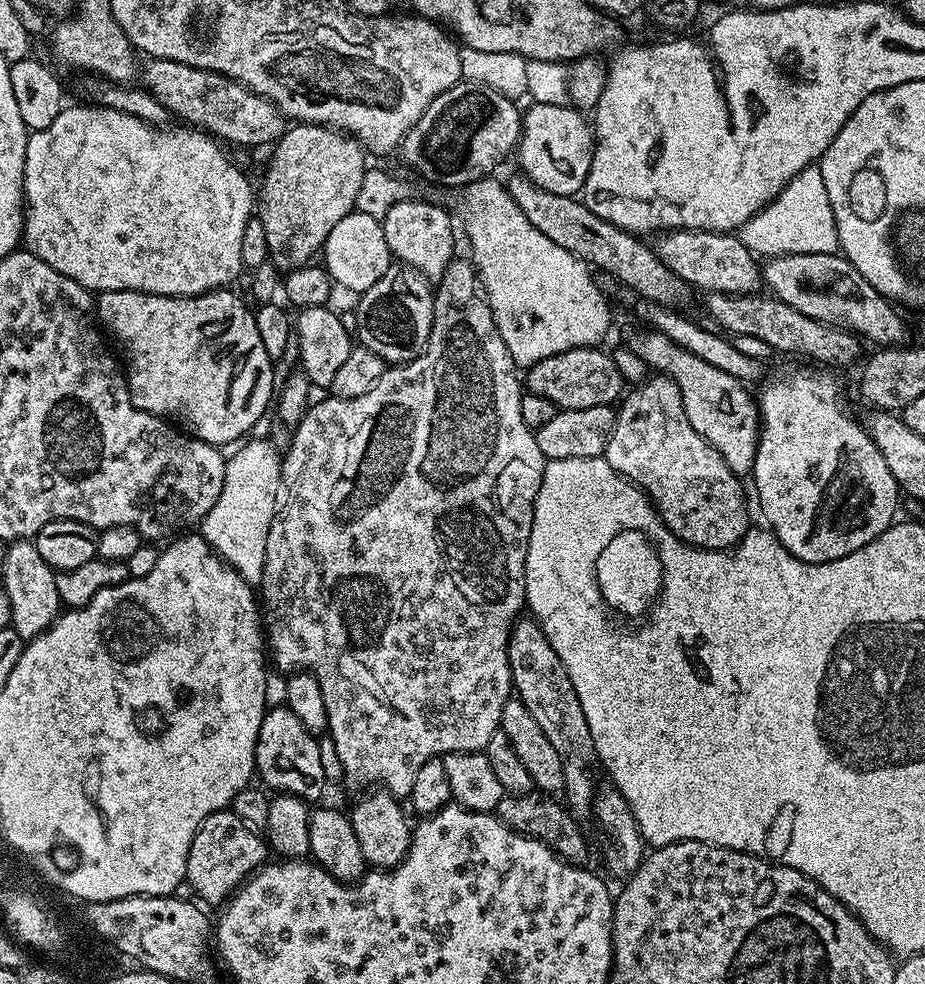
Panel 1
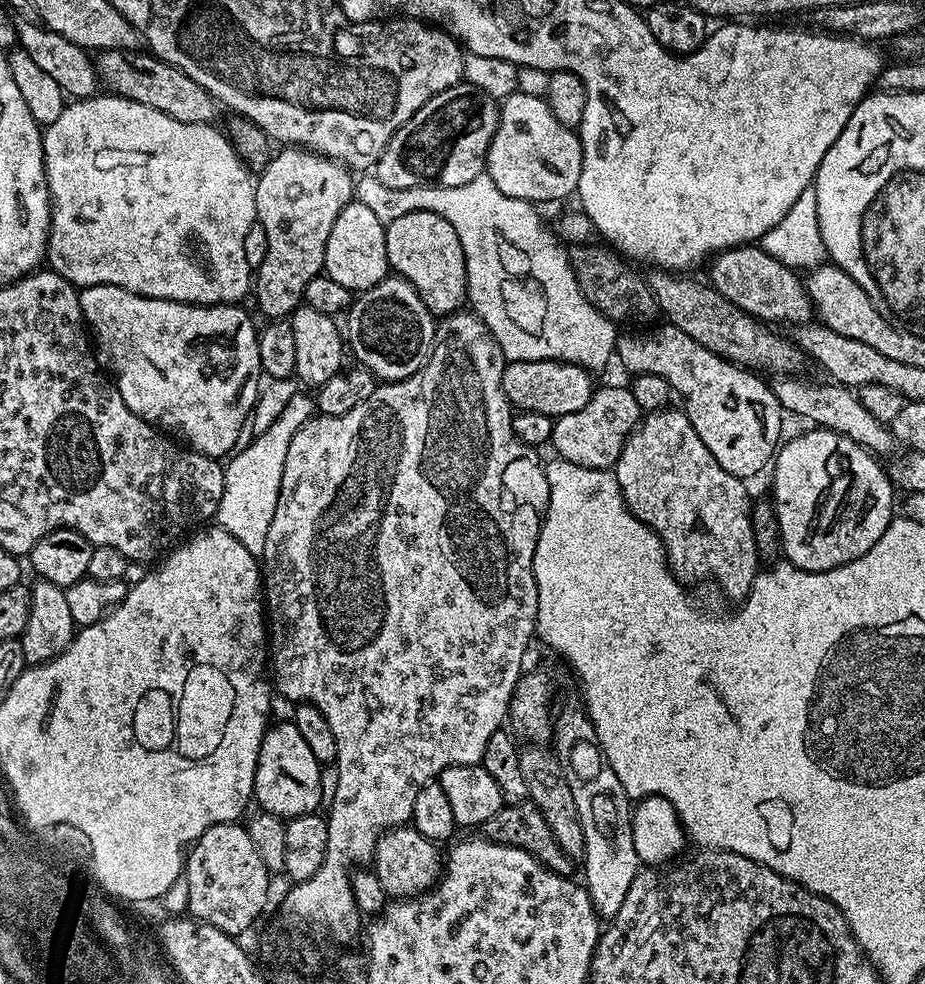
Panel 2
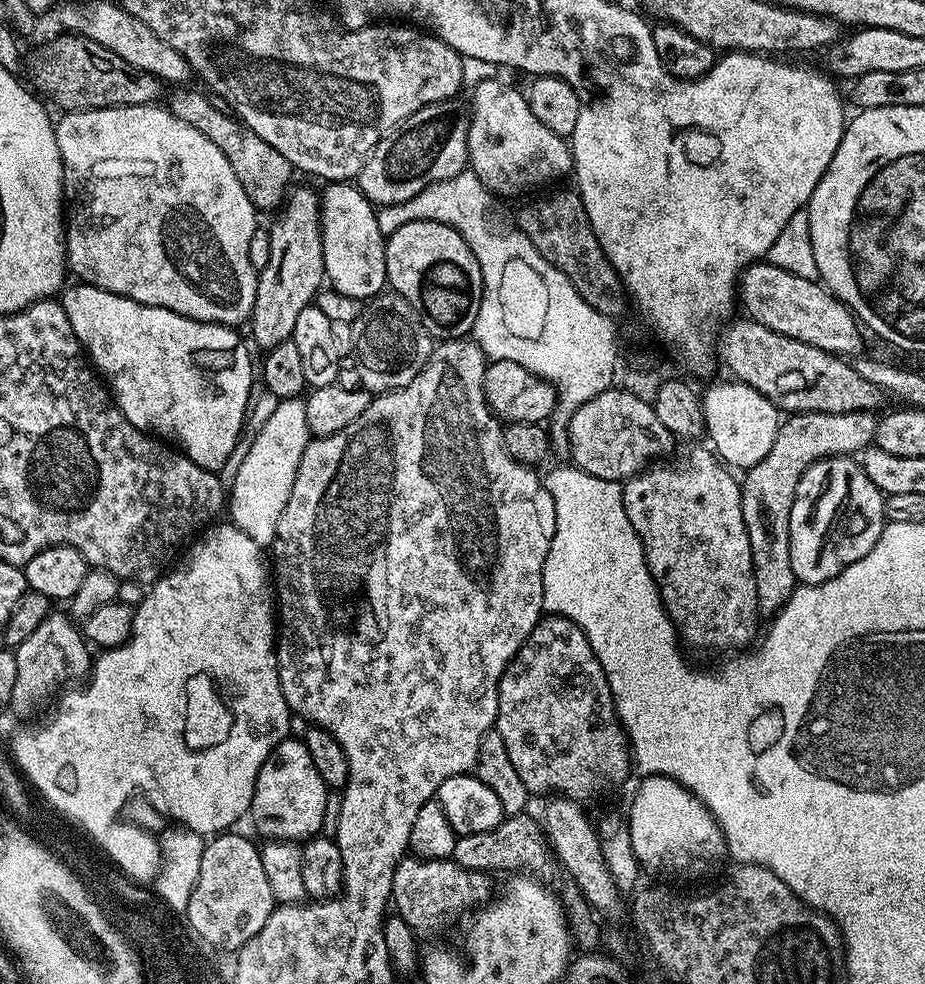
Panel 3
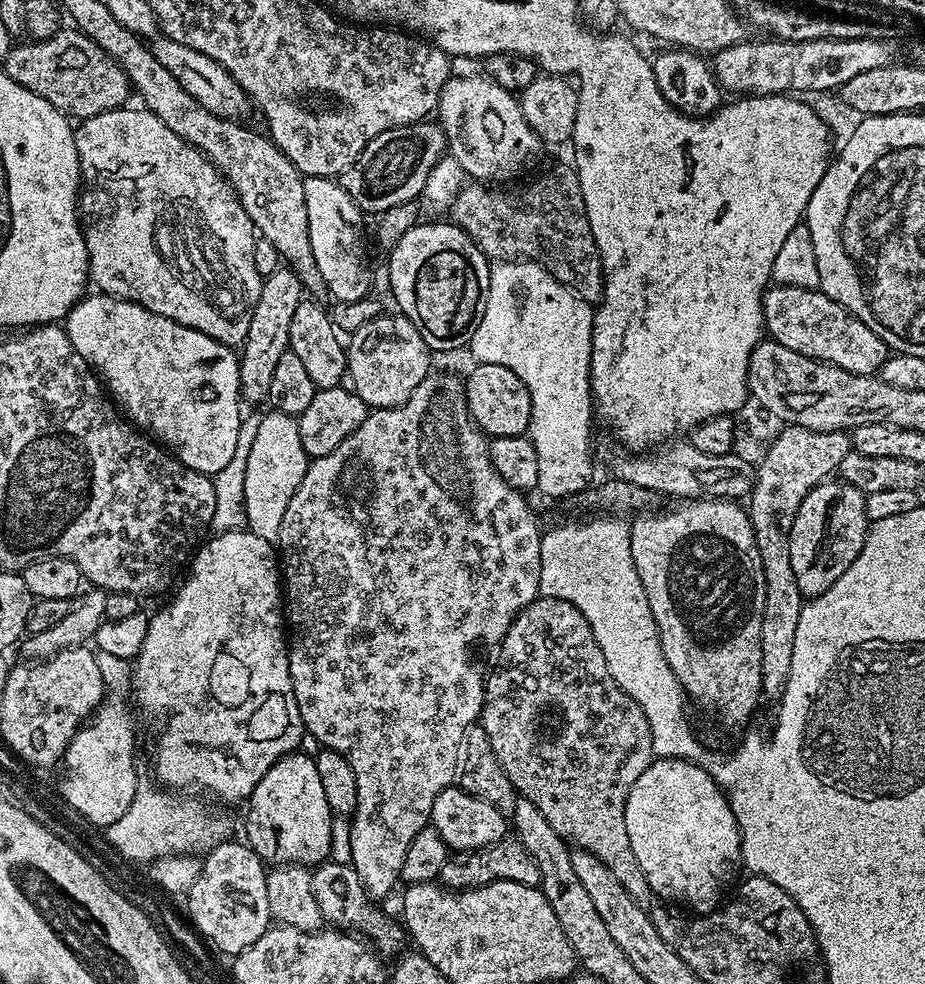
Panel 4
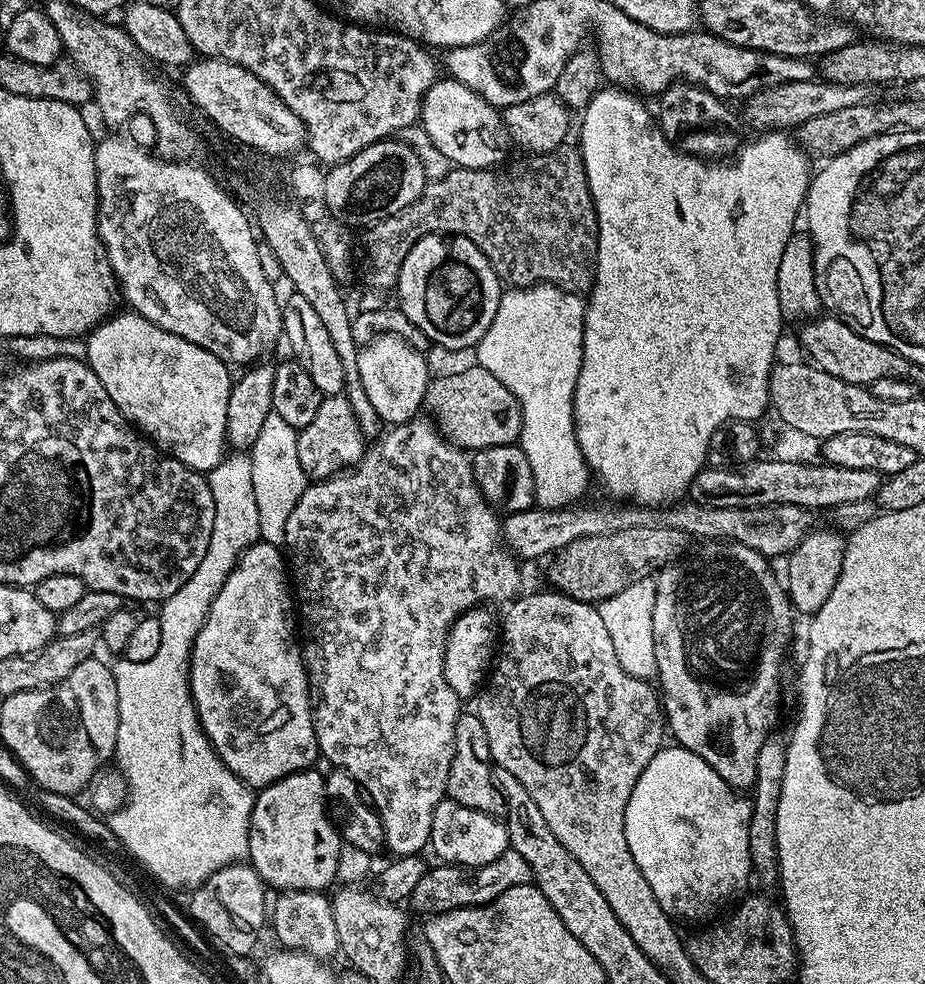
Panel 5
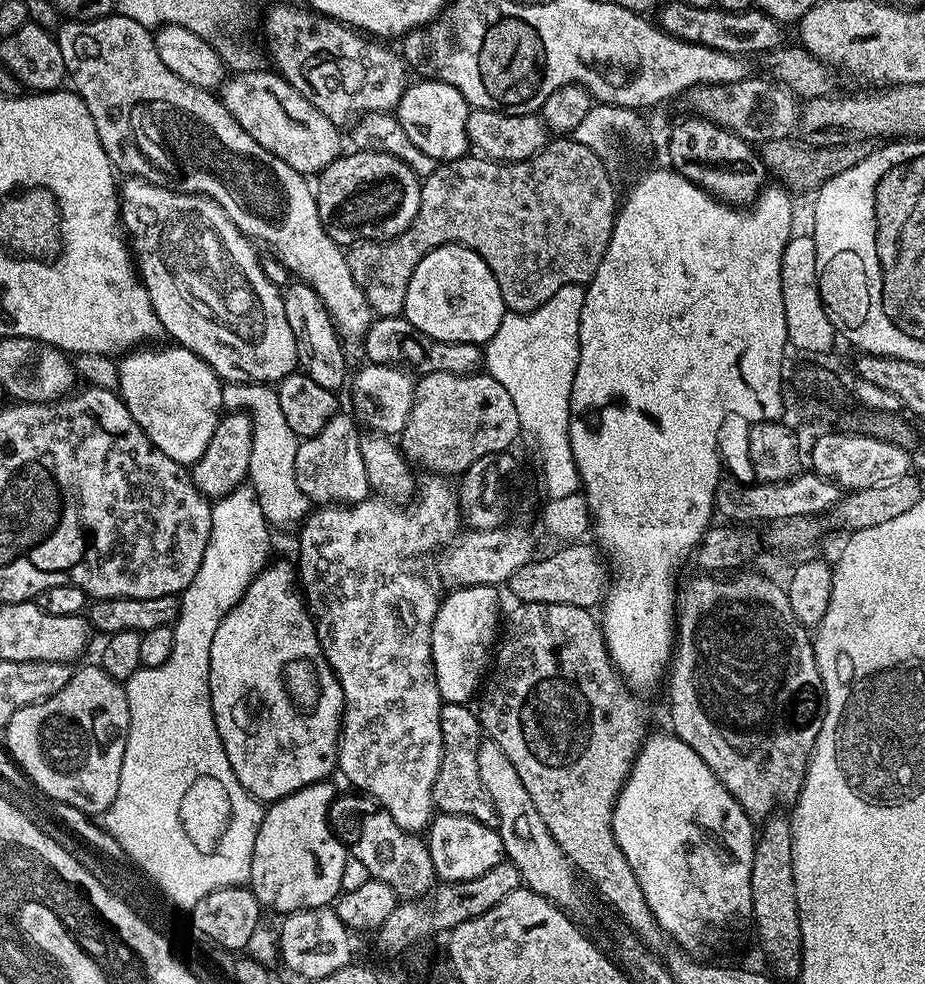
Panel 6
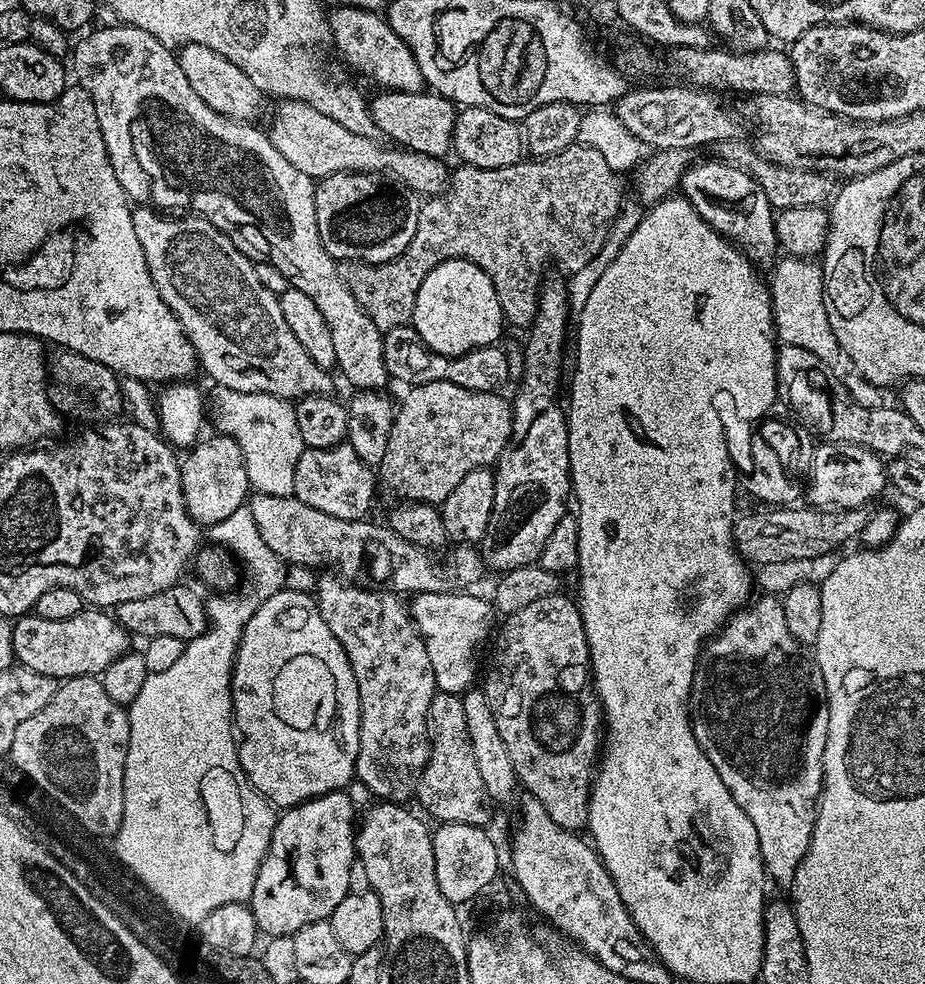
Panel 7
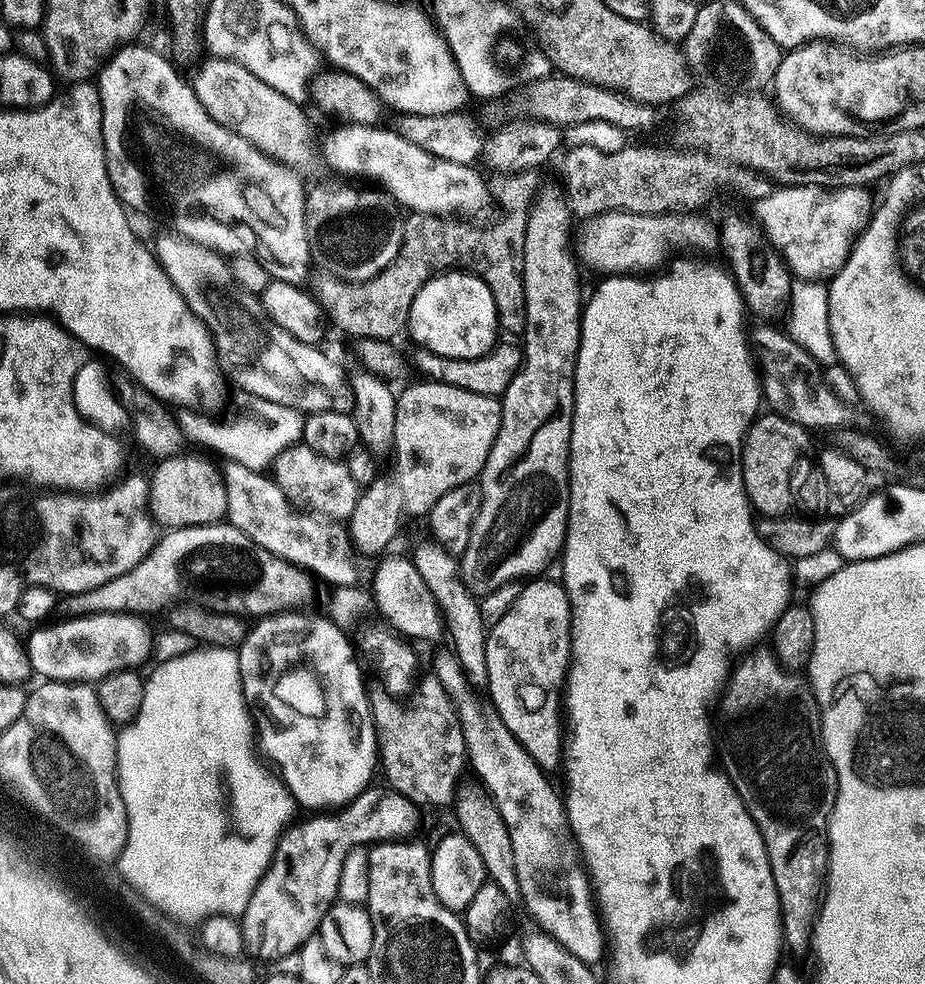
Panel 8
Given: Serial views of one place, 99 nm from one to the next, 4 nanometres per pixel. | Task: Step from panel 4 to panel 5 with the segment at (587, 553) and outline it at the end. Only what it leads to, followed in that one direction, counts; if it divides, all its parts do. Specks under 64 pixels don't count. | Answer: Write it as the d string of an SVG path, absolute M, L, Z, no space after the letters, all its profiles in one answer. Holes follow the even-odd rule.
M644 578L621 587L608 600L601 600L598 604L602 622L606 622L606 630L610 630L610 639L614 642L614 654L618 654L618 662L622 670L626 670L626 674L639 680L651 681L656 676L652 621L655 597L656 589L653 581Z

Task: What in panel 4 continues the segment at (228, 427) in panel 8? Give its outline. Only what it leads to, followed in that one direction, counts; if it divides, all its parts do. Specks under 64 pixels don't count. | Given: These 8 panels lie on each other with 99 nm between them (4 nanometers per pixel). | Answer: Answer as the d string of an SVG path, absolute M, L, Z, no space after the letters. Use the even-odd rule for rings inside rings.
M275 410L265 411L246 462L247 531L258 534L258 538L279 541L286 506L290 506L290 498L294 498L294 490L298 490L309 463L310 457L302 446L299 419Z

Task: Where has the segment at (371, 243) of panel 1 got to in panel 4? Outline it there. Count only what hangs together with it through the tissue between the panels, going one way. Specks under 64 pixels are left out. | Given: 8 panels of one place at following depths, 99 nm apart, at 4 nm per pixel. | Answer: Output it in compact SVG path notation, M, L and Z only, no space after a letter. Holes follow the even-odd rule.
M307 176L303 186L310 245L327 293L334 296L337 303L349 304L365 299L369 295L370 272L366 266L364 248L364 213L346 194L343 185L331 177Z

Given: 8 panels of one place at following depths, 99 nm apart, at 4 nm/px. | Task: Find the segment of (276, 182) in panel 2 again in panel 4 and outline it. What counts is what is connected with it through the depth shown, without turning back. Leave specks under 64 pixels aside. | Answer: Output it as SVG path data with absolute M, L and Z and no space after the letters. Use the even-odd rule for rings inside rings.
M281 266L274 274L263 277L258 294L258 306L254 308L250 330L239 353L240 394L245 405L260 406L256 404L263 405L267 401L276 363L282 358L282 354L290 350L290 318L294 318L294 310L298 310L301 299L301 284L289 267Z

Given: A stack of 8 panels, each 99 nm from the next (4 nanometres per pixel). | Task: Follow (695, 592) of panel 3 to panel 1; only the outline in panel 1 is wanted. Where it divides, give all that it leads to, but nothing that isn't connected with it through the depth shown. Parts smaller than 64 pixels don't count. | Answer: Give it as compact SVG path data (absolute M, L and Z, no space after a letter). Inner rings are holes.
M649 375L631 391L619 405L603 459L619 476L629 480L647 495L664 525L683 544L691 544L693 548L735 548L750 527L748 504L744 501L744 488L740 485L741 477L733 473L718 450L690 426L683 409L682 394L671 376Z

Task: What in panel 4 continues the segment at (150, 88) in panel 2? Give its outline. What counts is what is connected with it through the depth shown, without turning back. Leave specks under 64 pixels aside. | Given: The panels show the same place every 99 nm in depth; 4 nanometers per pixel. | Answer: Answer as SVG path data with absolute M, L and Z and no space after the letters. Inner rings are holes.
M64 26L50 38L27 43L13 43L10 54L6 54L6 58L2 61L2 70L10 78L14 78L18 86L26 86L26 90L38 94L38 98L46 98L50 106L54 106L65 116L75 118L77 121L89 120L94 118L94 114L122 108L129 103L130 83L122 65L114 58L110 58L110 54L106 54L102 46L98 46L79 28Z

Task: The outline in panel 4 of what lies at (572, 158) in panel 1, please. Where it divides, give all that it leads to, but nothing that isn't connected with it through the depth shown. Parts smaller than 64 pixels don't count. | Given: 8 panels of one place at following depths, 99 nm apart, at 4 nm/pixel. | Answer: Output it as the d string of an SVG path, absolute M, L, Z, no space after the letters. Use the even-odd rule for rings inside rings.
M484 74L472 77L451 77L442 86L438 105L438 123L448 140L447 151L462 166L465 177L476 182L508 182L532 160L532 155L542 148L542 141L534 134L530 122L522 118L520 101L509 89Z

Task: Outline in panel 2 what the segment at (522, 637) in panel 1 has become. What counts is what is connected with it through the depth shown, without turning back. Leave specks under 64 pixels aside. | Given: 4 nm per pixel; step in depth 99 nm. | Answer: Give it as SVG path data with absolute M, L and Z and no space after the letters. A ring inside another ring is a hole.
M568 704L560 713L554 716L554 751L560 763L564 766L564 773L570 782L570 791L574 793L574 806L578 806L578 818L582 822L582 838L584 839L584 863L583 883L586 885L592 905L601 921L607 922L618 914L626 893L630 891L630 882L641 870L641 862L638 858L638 850L634 850L634 834L632 833L632 809L633 805L628 799L622 782L618 782L618 774L610 766L602 746L598 742L598 734L592 719L588 717L583 707Z

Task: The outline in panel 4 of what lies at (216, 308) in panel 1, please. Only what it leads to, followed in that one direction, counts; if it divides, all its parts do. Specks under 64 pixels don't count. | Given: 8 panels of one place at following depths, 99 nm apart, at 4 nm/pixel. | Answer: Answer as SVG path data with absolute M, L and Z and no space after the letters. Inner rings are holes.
M111 294L85 295L84 299L77 302L66 317L66 331L74 350L82 354L82 358L91 366L92 371L100 377L109 397L118 405L119 411L137 429L143 430L149 437L155 438L167 451L171 452L177 460L195 472L201 472L203 476L209 478L216 475L226 462L230 462L230 457L234 454L234 449L238 446L238 430L242 419L242 397L240 394L240 358L233 349L226 347L222 342L194 330L190 326L182 326L178 321L170 318L162 318L162 314L154 314L146 310L133 300L122 300L118 296Z

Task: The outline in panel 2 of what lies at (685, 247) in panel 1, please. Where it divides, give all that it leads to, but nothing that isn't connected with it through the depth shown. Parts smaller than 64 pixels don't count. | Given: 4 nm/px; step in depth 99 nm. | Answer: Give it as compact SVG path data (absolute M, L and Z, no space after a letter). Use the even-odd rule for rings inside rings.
M727 248L711 257L711 264L712 269L708 272L709 278L707 277L711 287L730 302L734 302L734 306L738 306L746 315L755 316L761 322L771 322L773 325L788 324L787 326L807 324L813 319L812 303L805 281L801 277L799 280L796 277L799 275L793 269L770 258L770 254L766 254L763 248Z

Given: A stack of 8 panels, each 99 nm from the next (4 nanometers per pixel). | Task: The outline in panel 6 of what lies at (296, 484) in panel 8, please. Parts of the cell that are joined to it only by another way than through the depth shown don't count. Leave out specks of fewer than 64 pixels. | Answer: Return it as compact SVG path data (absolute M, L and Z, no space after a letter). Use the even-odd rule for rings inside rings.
M338 414L330 418L330 422L326 422L321 432L301 439L296 446L294 474L298 478L302 494L306 494L308 501L316 506L357 504L359 500L369 499L370 496L366 464L359 449L362 432L351 415L344 415Z

